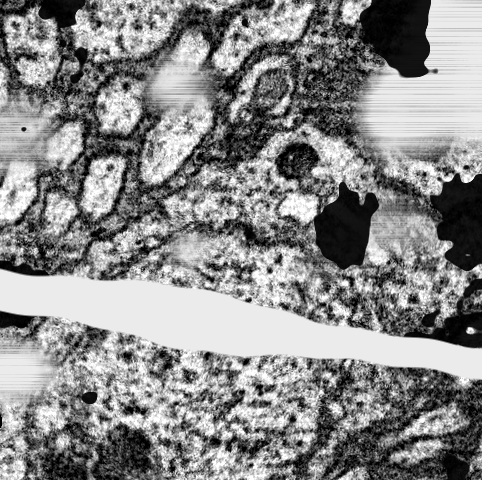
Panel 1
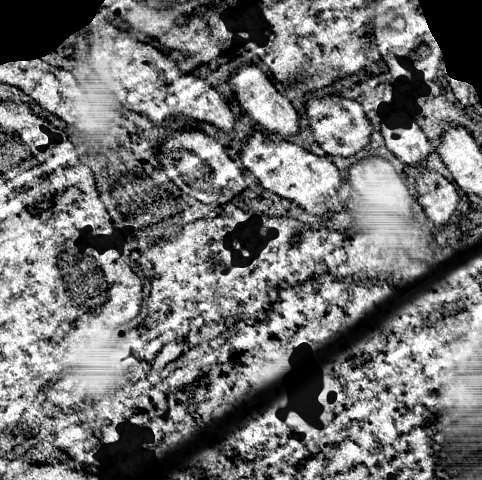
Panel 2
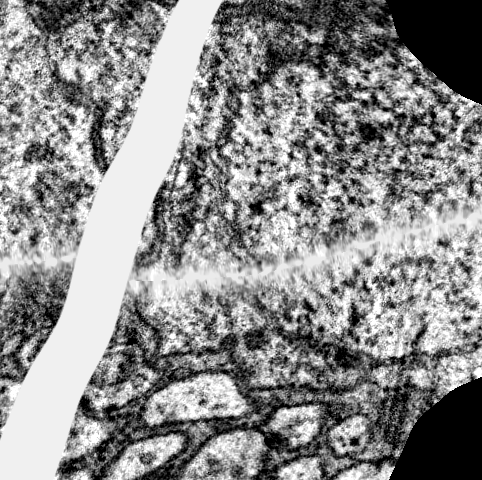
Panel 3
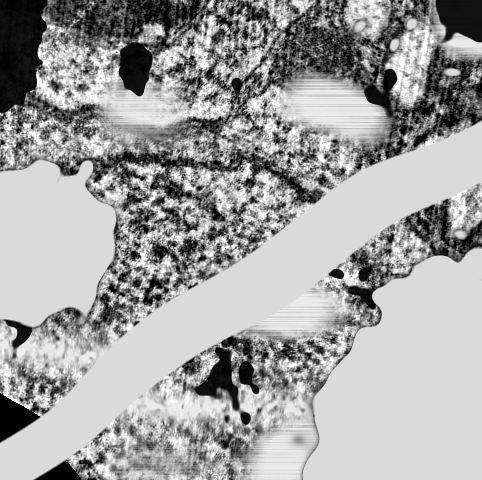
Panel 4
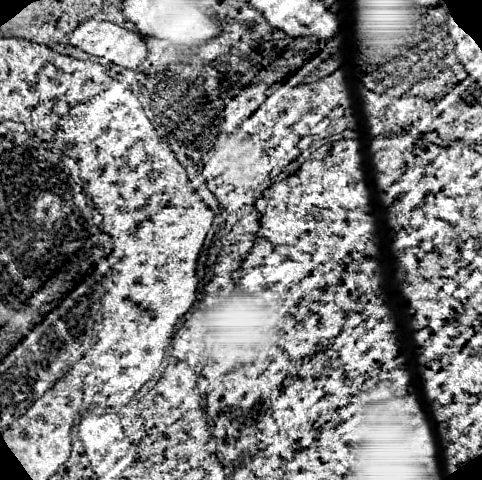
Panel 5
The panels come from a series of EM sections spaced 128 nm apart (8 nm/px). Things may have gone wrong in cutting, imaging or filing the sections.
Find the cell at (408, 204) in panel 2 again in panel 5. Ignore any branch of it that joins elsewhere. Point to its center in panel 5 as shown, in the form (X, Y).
(293, 6)

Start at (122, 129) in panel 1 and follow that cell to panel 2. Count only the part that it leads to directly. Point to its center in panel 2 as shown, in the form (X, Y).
(341, 127)

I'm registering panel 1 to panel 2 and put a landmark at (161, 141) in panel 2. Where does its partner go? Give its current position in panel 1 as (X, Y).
(303, 37)

